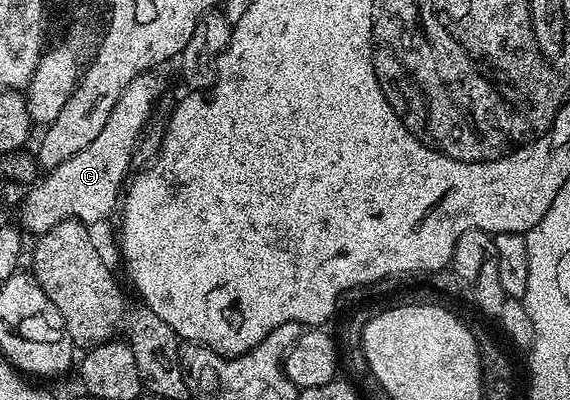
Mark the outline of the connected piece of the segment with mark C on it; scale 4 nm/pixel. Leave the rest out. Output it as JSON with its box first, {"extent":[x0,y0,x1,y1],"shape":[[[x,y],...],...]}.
{"extent":[18,71,159,234],"shape":[[[149,71],[133,78],[121,98],[117,98],[117,106],[113,106],[113,114],[109,114],[109,122],[105,122],[101,134],[97,134],[85,150],[73,154],[69,162],[61,162],[61,166],[44,175],[47,177],[43,176],[26,189],[27,197],[19,204],[18,220],[24,233],[42,234],[62,220],[80,220],[85,225],[95,226],[114,208],[116,211],[128,179],[127,171],[139,147],[139,137],[148,127],[151,107],[159,96],[159,80],[155,75],[154,71]]]}

